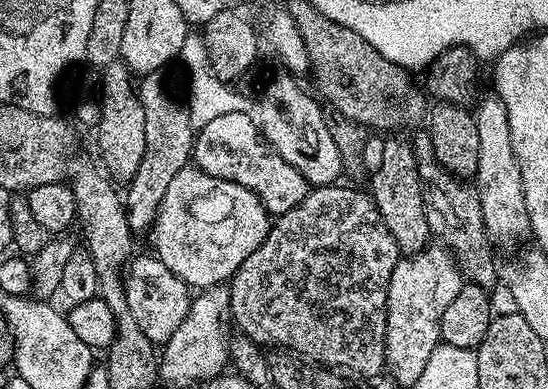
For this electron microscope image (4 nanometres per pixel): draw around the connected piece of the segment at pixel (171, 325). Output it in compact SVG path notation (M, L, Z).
M134 254L123 271L125 285L125 300L131 317L143 329L143 333L155 345L164 345L165 342L179 329L191 302L191 288L182 279L175 277L171 269L167 269L156 254Z

